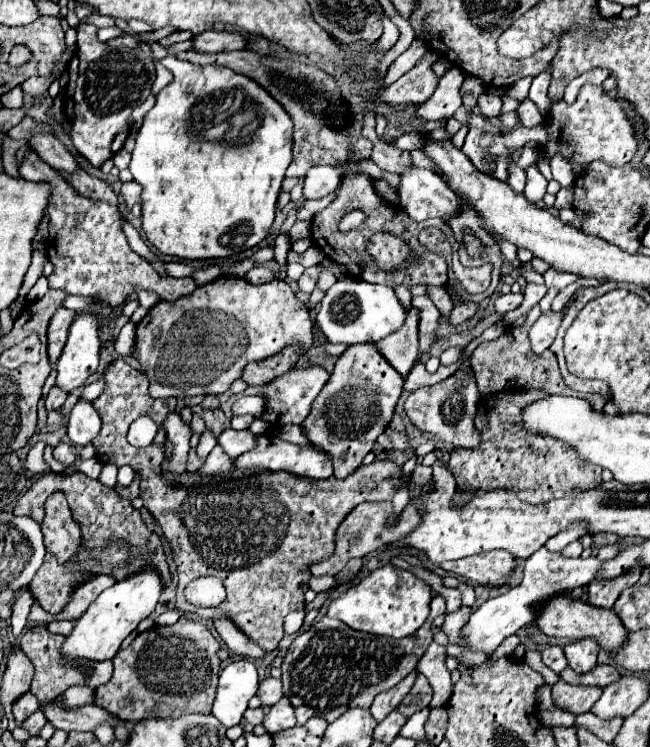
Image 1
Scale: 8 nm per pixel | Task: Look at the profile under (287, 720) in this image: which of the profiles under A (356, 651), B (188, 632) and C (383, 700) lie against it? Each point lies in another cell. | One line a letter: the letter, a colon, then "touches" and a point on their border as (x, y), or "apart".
A: touches (292, 708)
B: apart
C: apart

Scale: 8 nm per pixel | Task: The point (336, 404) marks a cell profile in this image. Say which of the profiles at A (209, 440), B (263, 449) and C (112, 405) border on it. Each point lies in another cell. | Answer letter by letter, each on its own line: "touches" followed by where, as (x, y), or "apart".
A: apart
B: touches (328, 456)
C: touches (347, 475)

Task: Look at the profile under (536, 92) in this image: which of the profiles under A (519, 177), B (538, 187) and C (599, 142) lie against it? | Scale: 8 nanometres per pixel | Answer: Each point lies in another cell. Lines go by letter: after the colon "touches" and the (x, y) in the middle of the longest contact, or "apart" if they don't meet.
A: apart
B: apart
C: touches (548, 109)

